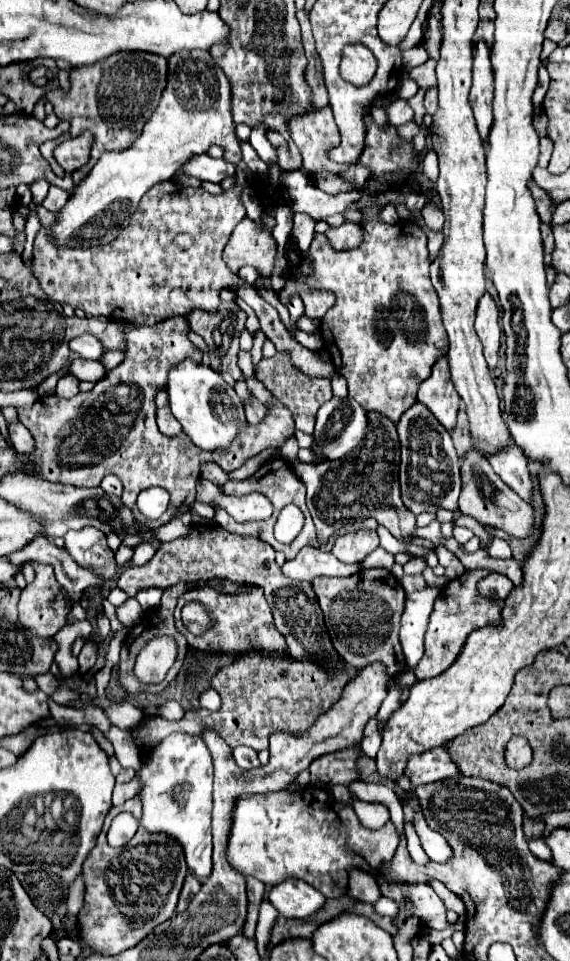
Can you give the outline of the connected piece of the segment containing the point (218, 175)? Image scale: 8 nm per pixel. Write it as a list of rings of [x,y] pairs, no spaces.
[[[202,153],[202,155],[190,157],[190,161],[186,161],[186,165],[182,165],[180,171],[184,175],[188,175],[188,177],[220,183],[224,177],[234,175],[236,167],[230,165],[230,163],[226,163],[224,159],[214,159],[208,153]]]

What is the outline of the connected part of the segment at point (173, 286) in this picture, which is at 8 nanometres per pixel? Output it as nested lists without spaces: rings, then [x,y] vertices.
[[[238,163],[236,187],[222,195],[210,195],[202,187],[182,187],[174,181],[154,185],[140,201],[130,225],[110,245],[90,249],[56,249],[46,231],[40,231],[34,241],[34,271],[44,293],[60,305],[82,309],[88,317],[104,315],[108,320],[132,321],[156,325],[168,317],[182,315],[180,311],[202,309],[212,313],[220,309],[220,291],[230,287],[242,297],[260,317],[260,327],[266,337],[276,343],[278,351],[290,351],[292,363],[310,377],[332,377],[336,373],[332,363],[324,363],[314,351],[296,343],[286,331],[278,311],[268,305],[244,283],[230,273],[222,259],[222,249],[230,239],[234,227],[246,217],[238,193],[250,177],[250,169]]]

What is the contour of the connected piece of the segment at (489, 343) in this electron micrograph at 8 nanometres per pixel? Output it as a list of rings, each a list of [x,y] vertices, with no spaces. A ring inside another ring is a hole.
[[[484,293],[478,303],[478,315],[476,315],[476,333],[484,345],[484,357],[494,369],[498,363],[498,349],[500,349],[500,309],[490,293]]]

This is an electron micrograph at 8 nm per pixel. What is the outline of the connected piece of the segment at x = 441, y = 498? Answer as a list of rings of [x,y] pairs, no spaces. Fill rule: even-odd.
[[[416,401],[402,415],[396,427],[402,445],[400,485],[402,485],[404,505],[414,515],[422,511],[434,513],[438,507],[456,511],[458,495],[460,495],[460,463],[452,445],[450,431],[442,429],[442,425],[438,425],[438,419],[432,417],[432,413],[426,411],[420,401]]]

